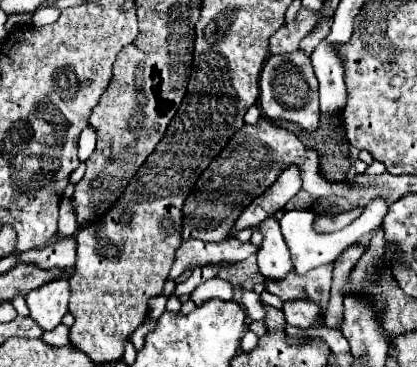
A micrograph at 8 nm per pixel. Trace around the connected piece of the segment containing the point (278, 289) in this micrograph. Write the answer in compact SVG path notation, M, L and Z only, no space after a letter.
M327 264L327 266L309 270L305 276L291 272L291 276L287 280L265 282L265 286L271 294L279 296L283 302L307 298L307 300L315 302L317 306L321 306L321 316L325 316L329 290L331 290L331 272L333 272L333 266Z

